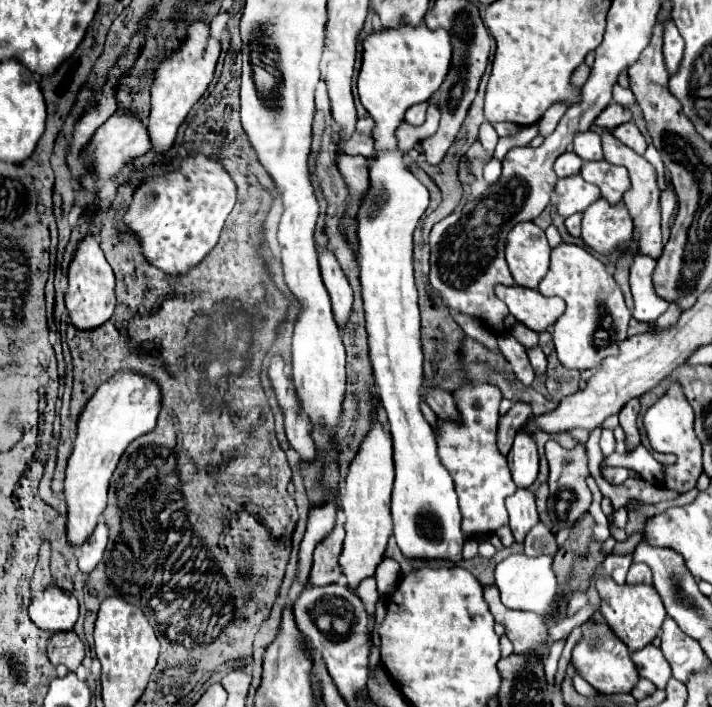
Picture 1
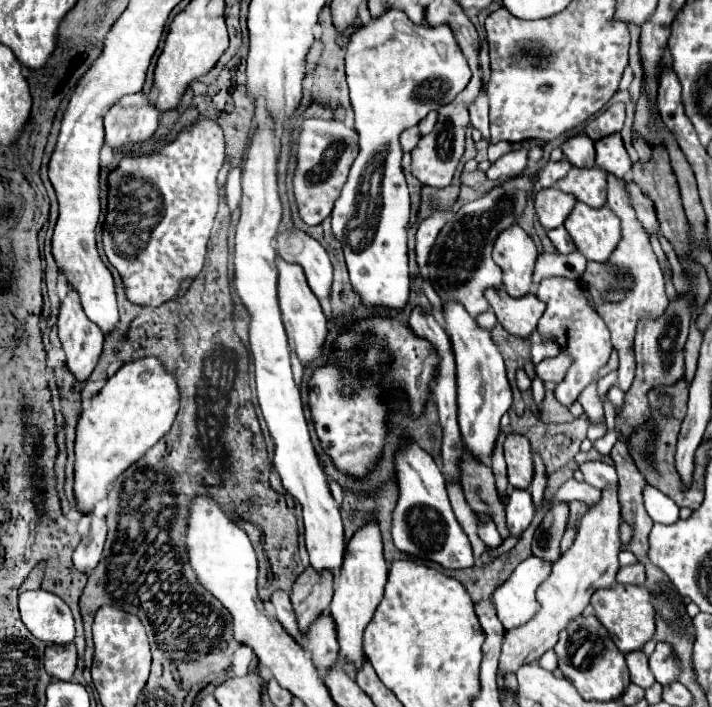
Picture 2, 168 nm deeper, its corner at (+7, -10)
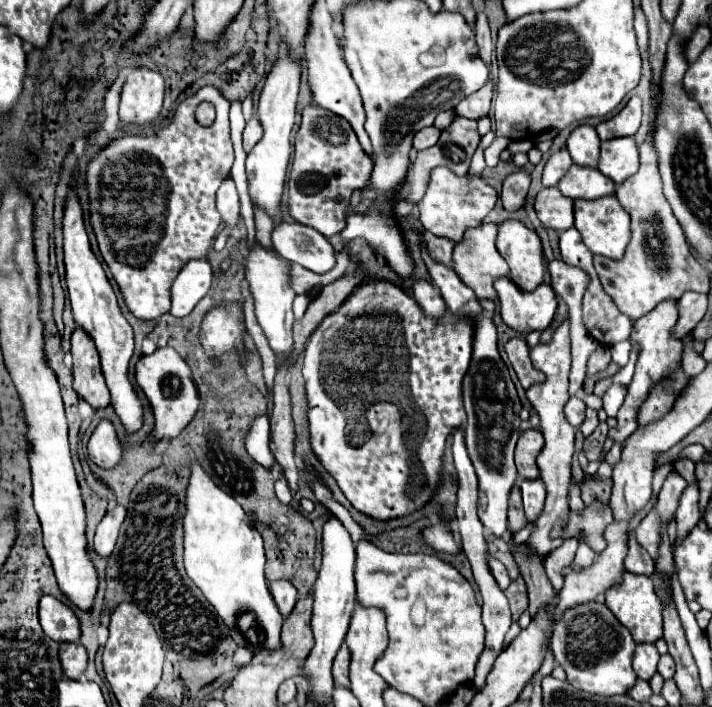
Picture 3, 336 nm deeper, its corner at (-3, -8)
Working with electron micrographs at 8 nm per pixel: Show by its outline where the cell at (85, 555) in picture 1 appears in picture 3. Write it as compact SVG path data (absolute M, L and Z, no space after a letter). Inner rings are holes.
M116 504L104 518L102 522L98 524L96 528L96 536L94 536L94 552L102 558L108 558L112 554L112 548L116 544L116 538L118 538L118 530L120 530L120 524L124 522L124 516L126 516L126 508Z

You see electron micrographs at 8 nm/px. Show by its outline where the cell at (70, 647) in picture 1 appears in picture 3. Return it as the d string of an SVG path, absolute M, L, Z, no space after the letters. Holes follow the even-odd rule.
M62 642L60 644L60 662L68 678L78 678L86 670L88 654L80 642Z

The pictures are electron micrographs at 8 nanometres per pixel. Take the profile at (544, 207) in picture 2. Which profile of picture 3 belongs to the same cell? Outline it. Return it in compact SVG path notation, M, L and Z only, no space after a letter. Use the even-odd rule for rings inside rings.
M542 188L536 196L534 208L546 228L562 232L574 226L574 200L564 196L558 188Z

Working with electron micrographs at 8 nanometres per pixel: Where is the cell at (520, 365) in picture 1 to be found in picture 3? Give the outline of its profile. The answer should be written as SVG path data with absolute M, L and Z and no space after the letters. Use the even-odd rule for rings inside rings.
M524 338L508 340L506 342L506 354L508 354L524 390L528 390L532 386L532 382L542 382L544 380L544 376L538 370L534 370L532 362L530 362L530 350L528 350Z

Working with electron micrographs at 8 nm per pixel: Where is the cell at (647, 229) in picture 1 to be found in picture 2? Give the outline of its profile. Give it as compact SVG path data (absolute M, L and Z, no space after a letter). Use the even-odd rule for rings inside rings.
M608 174L608 202L606 206L620 218L622 222L622 240L616 246L616 250L612 252L610 260L606 264L598 264L598 262L588 262L586 274L582 278L582 284L592 292L596 306L598 306L598 314L602 316L602 320L606 322L610 334L612 334L612 346L618 352L620 358L620 366L618 366L618 386L622 386L622 390L628 390L632 380L634 380L634 334L636 334L636 324L648 316L648 318L660 318L660 314L664 314L666 306L668 306L668 296L666 296L666 284L664 284L664 274L660 270L660 264L656 260L656 254L650 246L650 238L644 232L644 228L638 224L636 220L636 212L628 202L626 190L624 190L624 180L618 180L616 176ZM612 266L626 266L628 272L634 276L634 288L626 294L624 302L618 304L610 304L604 302L604 296L608 294L606 286L610 282L614 282L612 276Z

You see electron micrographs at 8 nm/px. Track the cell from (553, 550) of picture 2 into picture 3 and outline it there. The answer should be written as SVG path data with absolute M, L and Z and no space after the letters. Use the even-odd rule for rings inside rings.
M568 538L568 540L564 540L562 546L558 546L556 550L552 550L550 554L544 556L544 568L546 568L546 574L548 574L554 588L560 588L562 576L564 576L562 570L572 564L574 554L576 554L576 546L578 546L576 538Z

